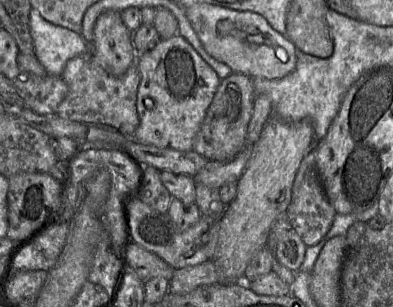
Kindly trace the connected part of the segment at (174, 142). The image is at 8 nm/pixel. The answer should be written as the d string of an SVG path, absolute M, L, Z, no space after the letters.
M178 33L138 56L137 68L140 73L137 141L183 152L193 150L195 137L221 81L217 73Z

